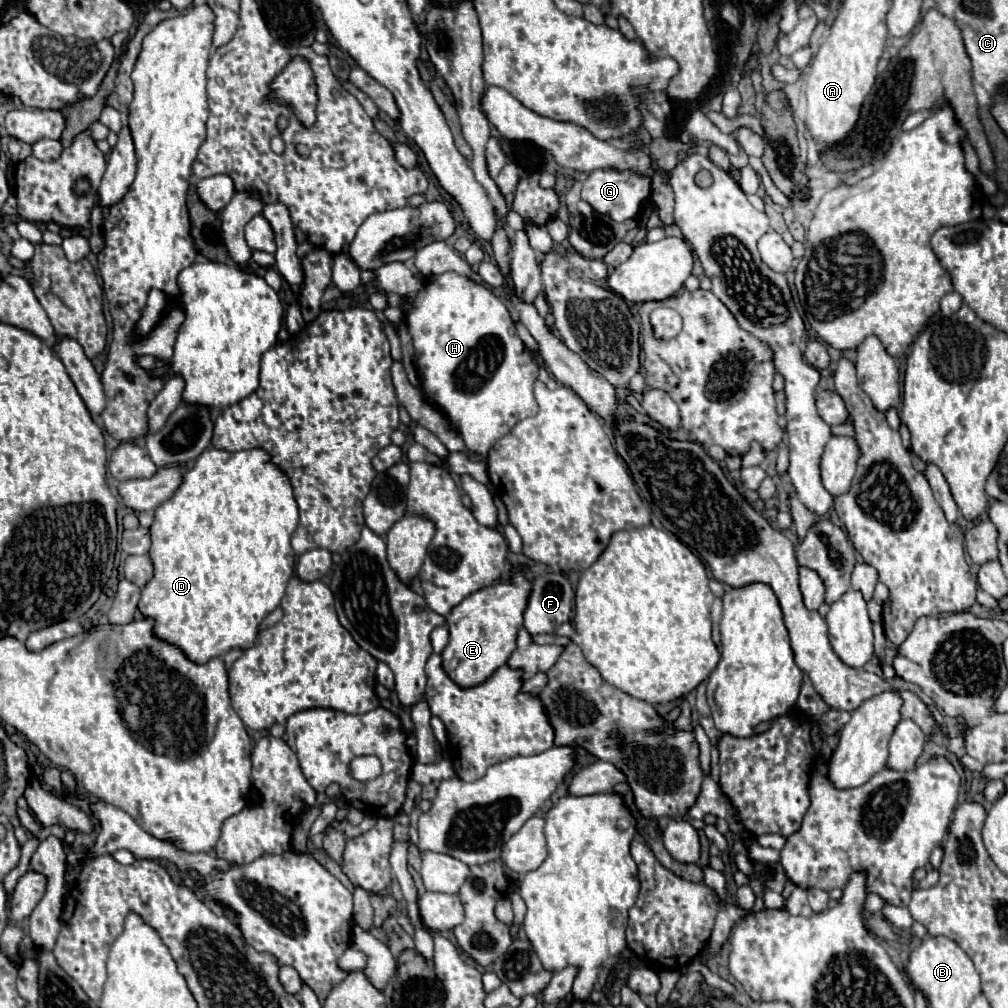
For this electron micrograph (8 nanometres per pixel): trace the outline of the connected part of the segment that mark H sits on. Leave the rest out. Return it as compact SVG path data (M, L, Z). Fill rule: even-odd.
M455 272L427 278L423 290L417 294L415 308L407 312L407 328L413 338L425 400L445 414L451 426L463 436L469 450L487 456L489 448L505 436L505 432L517 422L537 414L533 384L539 366L517 336L515 322L505 304L485 286Z

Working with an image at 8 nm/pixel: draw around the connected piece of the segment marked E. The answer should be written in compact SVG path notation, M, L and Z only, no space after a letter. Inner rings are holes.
M519 568L519 572L507 582L481 588L461 602L461 610L459 606L451 610L447 616L449 644L445 646L441 658L443 668L457 686L473 688L485 682L497 668L507 664L511 652L517 646L517 630L523 624L529 588L531 582L525 578L523 568Z

